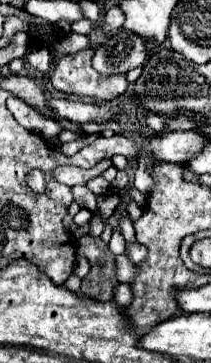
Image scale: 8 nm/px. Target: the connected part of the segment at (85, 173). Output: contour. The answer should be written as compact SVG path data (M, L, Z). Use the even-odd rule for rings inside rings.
M103 159L101 163L97 163L91 169L79 169L79 167L61 165L61 167L53 169L53 179L59 181L59 183L63 183L63 185L69 185L69 187L87 185L87 181L91 181L93 177L99 177L109 167L111 167L111 159Z

